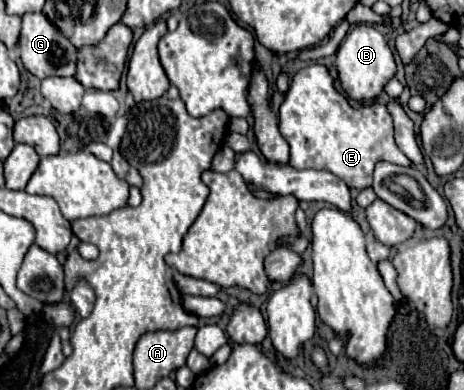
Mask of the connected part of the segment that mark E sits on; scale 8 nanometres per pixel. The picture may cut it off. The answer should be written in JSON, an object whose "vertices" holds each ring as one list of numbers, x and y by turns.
{"vertices":[[310,65,292,77,284,103,280,105,278,125,290,145,290,165,294,169,326,169,342,179,350,189,372,185,376,161,412,165,396,147,392,115,386,105,350,105,350,99,334,89,334,81,324,65]]}

